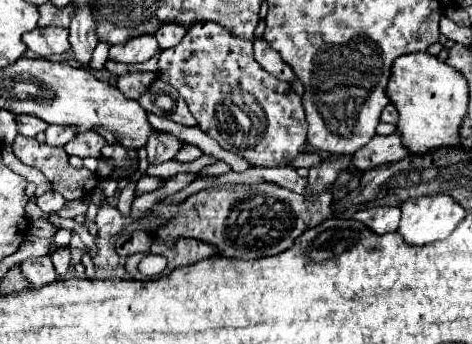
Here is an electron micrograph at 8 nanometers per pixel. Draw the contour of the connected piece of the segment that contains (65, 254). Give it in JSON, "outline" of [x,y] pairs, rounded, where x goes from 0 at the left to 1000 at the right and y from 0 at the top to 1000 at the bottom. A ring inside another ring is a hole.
{"outline":[[[125,724],[108,741],[108,759],[117,770],[117,788],[125,805],[133,805],[146,782],[146,759],[150,759],[150,741],[146,741],[146,724]]]}

